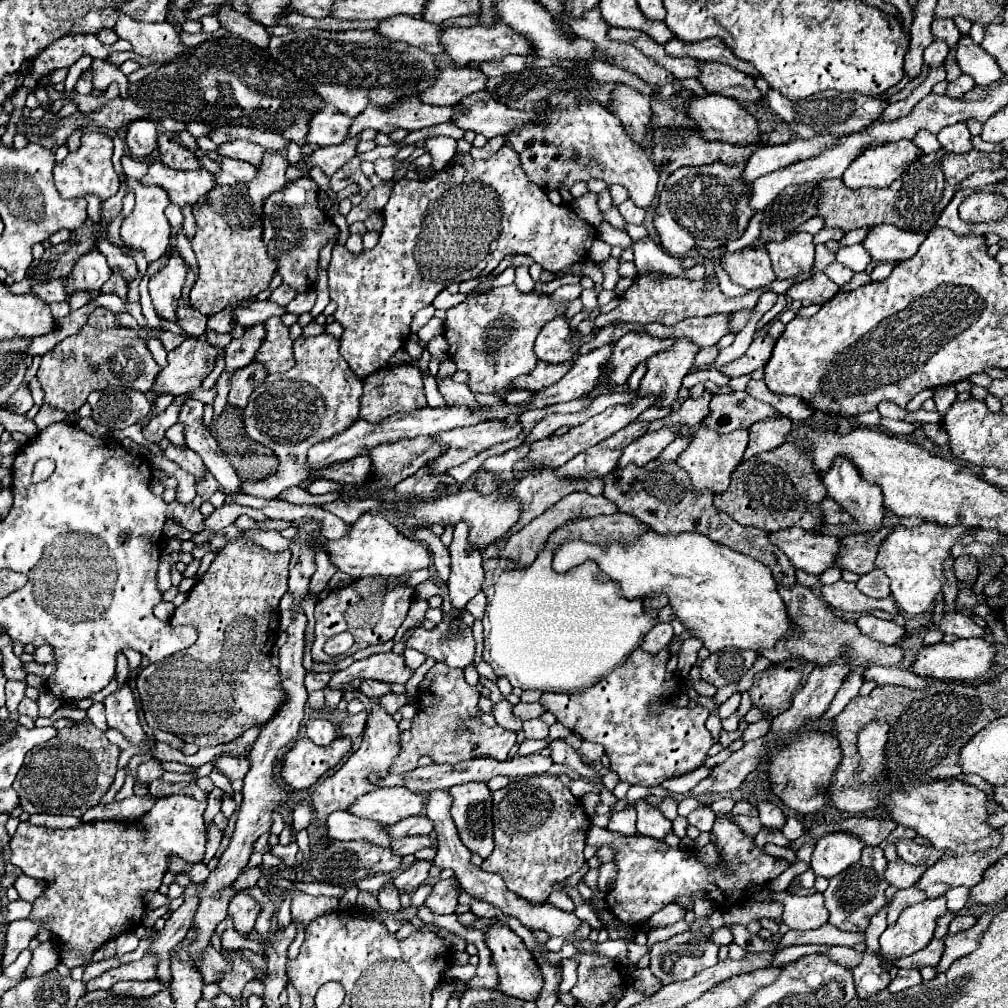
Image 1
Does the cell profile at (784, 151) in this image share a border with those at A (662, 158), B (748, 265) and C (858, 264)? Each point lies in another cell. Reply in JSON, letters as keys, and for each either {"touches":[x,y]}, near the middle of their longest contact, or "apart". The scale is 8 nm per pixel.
{"A":{"touches":[755,150]},"B":"apart","C":"apart"}

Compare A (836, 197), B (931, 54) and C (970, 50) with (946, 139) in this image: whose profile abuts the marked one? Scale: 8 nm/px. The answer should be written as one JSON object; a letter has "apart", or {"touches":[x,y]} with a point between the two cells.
{"A":{"touches":[954,152]},"B":"apart","C":"apart"}

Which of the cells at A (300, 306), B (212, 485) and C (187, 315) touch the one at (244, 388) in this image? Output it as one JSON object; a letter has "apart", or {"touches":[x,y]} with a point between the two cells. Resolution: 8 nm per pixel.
{"A":"apart","B":"apart","C":"apart"}

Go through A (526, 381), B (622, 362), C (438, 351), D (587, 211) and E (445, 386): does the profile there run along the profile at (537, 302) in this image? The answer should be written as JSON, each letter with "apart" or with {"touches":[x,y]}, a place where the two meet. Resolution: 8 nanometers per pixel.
{"A":{"touches":[522,374]},"B":"apart","C":{"touches":[448,344]},"D":"apart","E":{"touches":[469,388]}}

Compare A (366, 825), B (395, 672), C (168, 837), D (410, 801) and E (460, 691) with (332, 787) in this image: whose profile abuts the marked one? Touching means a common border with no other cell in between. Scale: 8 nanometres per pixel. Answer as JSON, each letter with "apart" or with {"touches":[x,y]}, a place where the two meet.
{"A":{"touches":[327,817]},"B":"apart","C":"apart","D":{"touches":[359,797]},"E":{"touches":[398,754]}}

